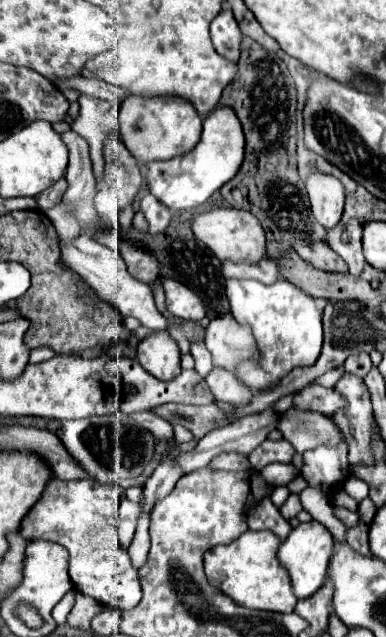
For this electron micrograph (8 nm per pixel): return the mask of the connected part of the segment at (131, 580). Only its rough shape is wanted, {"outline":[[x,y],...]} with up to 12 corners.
{"outline":[[52,478],[26,540],[70,552],[70,580],[100,604],[142,598],[126,550],[94,548],[124,490]]}

